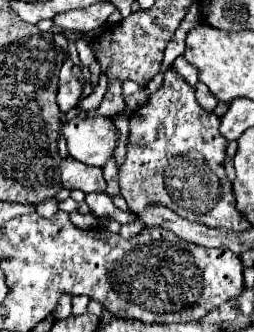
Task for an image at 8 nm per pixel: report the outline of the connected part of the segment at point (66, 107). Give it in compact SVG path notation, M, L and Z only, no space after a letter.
M64 61L62 69L60 69L60 83L58 83L58 107L62 113L68 113L70 109L74 109L82 97L82 85L72 77L70 69L72 69L72 61Z

